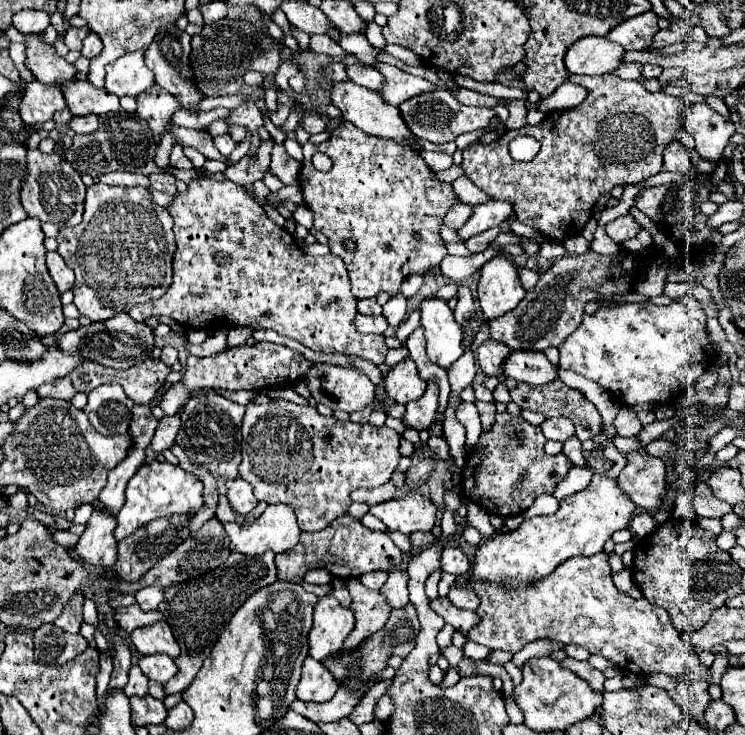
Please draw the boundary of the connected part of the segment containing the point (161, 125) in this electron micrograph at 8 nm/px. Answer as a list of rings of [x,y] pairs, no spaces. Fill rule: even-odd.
[[[149,87],[137,97],[137,113],[141,119],[145,119],[151,127],[154,135],[162,136],[166,132],[166,126],[171,121],[173,114],[181,109],[174,95],[167,91],[161,91],[161,87]]]

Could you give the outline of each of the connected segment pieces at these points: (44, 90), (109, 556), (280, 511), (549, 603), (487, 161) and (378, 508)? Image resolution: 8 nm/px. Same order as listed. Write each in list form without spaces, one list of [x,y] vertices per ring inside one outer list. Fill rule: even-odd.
[[[33,81],[23,93],[17,113],[21,115],[21,121],[25,125],[35,125],[53,119],[53,115],[63,109],[65,99],[61,97],[61,91],[55,85],[43,85],[39,81]]]
[[[95,507],[91,519],[85,523],[85,531],[75,547],[75,557],[79,557],[89,567],[113,567],[117,561],[117,539],[113,535],[117,519]]]
[[[269,505],[261,517],[247,525],[247,523],[225,523],[223,525],[229,537],[229,551],[233,553],[241,553],[241,555],[263,555],[265,551],[273,551],[273,553],[283,553],[289,551],[297,545],[301,529],[297,525],[297,519],[293,515],[293,509],[289,505]]]
[[[605,553],[567,559],[553,575],[537,579],[533,587],[517,587],[517,591],[501,591],[497,583],[477,583],[477,597],[481,623],[469,631],[469,639],[489,649],[517,653],[527,643],[549,637],[581,645],[635,675],[665,673],[677,677],[699,665],[695,649],[671,625],[663,607],[655,607],[643,597],[633,599],[613,585]]]
[[[571,75],[573,83],[583,85],[589,95],[583,103],[567,111],[553,111],[539,125],[527,125],[519,131],[505,131],[497,141],[481,145],[473,143],[463,149],[463,171],[465,175],[487,195],[493,199],[509,201],[517,219],[529,227],[533,227],[541,237],[549,241],[563,243],[569,237],[581,235],[585,223],[593,217],[595,203],[601,195],[609,193],[615,185],[631,185],[645,181],[647,177],[661,171],[661,155],[663,149],[675,141],[675,133],[681,127],[681,113],[685,109],[685,101],[681,97],[667,95],[663,91],[649,93],[639,81],[625,81],[615,75]],[[517,135],[531,135],[541,143],[541,151],[533,161],[521,163],[509,155],[509,141]]]
[[[413,489],[403,497],[373,505],[369,513],[381,519],[387,529],[409,535],[415,531],[431,531],[437,509],[419,489]]]

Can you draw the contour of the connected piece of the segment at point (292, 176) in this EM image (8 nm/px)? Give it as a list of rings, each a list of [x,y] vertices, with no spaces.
[[[275,143],[271,151],[271,173],[277,175],[285,185],[297,185],[297,177],[301,171],[301,163],[287,155],[285,145]]]

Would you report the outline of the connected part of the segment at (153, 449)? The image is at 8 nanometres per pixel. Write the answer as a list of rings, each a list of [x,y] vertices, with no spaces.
[[[165,415],[159,421],[157,433],[149,445],[149,459],[145,459],[145,463],[153,463],[157,459],[157,453],[163,453],[165,449],[169,449],[175,443],[175,435],[179,431],[179,425],[181,425],[179,415],[173,415],[173,417]]]

